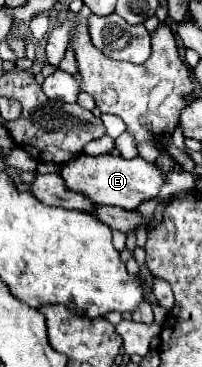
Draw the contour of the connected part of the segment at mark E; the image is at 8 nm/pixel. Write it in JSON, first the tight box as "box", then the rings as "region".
{"box":[60,154,166,210],"region":[[[80,154],[76,156],[76,160],[64,164],[60,174],[70,190],[86,194],[94,204],[110,204],[110,206],[120,206],[124,210],[134,210],[142,202],[154,200],[160,194],[162,184],[166,182],[166,174],[154,162],[146,162],[140,156],[126,160],[116,154],[106,154],[96,158]]]}

